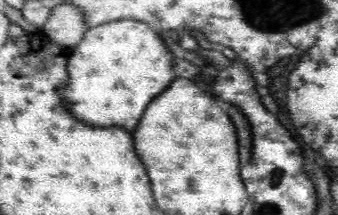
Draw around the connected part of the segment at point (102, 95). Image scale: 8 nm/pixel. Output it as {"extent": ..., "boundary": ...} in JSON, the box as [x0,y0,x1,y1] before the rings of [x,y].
{"extent":[60,19,176,131],"boundary":[[[118,19],[96,27],[90,27],[80,43],[69,50],[68,85],[60,89],[60,97],[68,103],[68,109],[82,123],[92,123],[96,127],[122,127],[134,131],[142,119],[148,104],[162,93],[176,79],[173,67],[174,54],[164,43],[160,31],[150,24],[135,19]]]}

